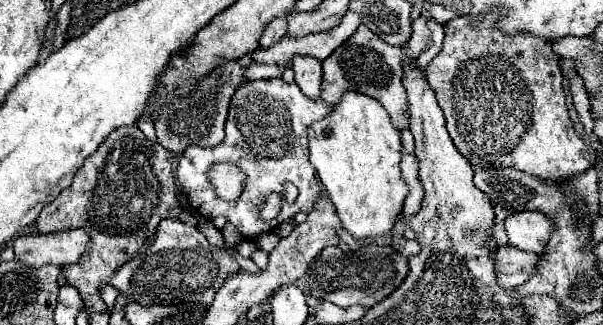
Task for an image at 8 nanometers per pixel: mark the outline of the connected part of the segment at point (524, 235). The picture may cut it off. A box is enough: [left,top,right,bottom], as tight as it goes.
[506,211,554,255]

